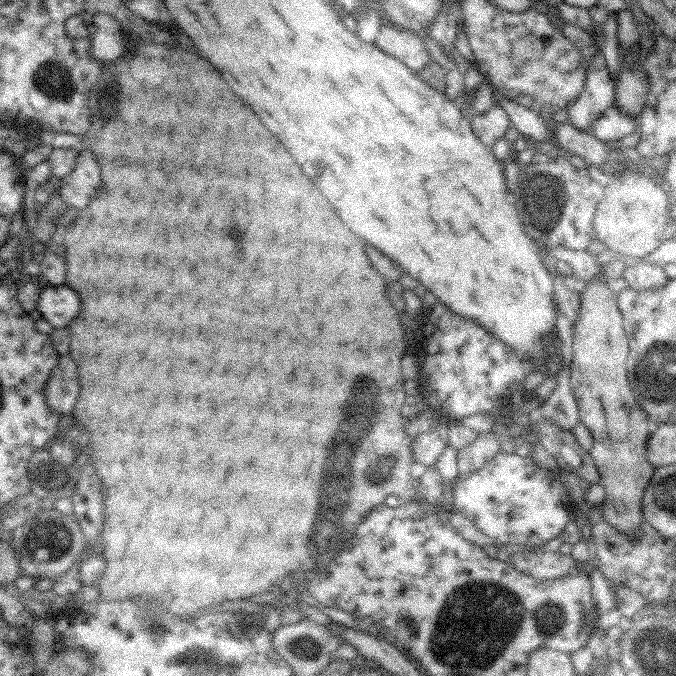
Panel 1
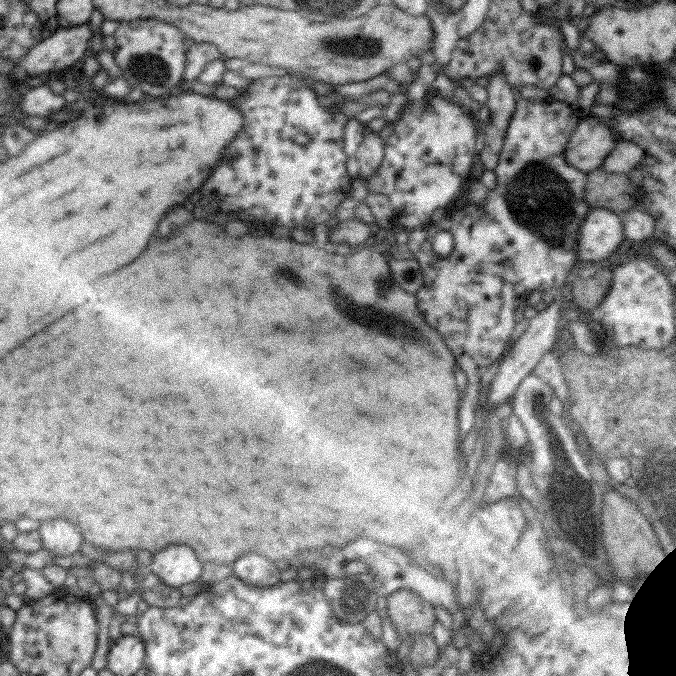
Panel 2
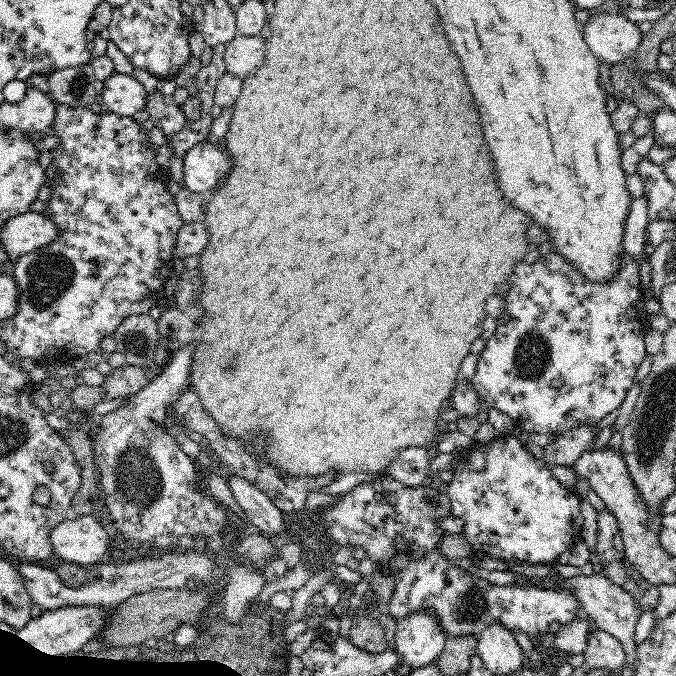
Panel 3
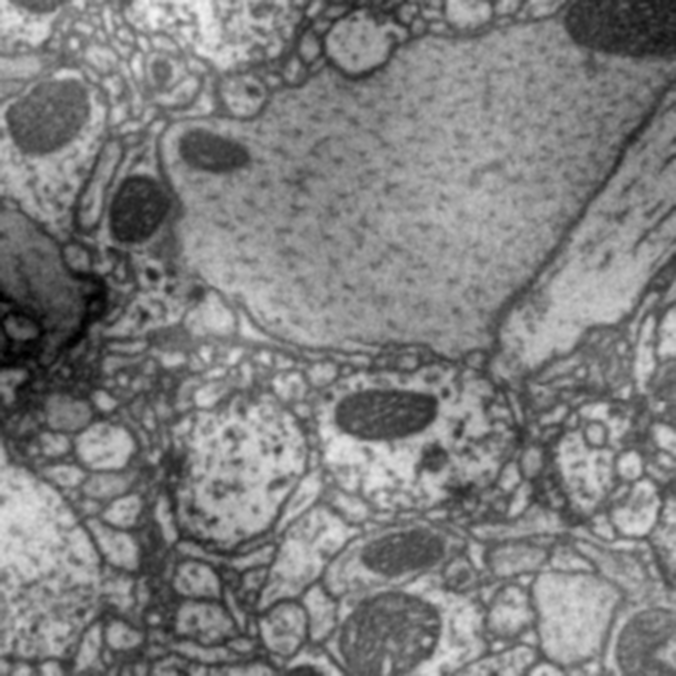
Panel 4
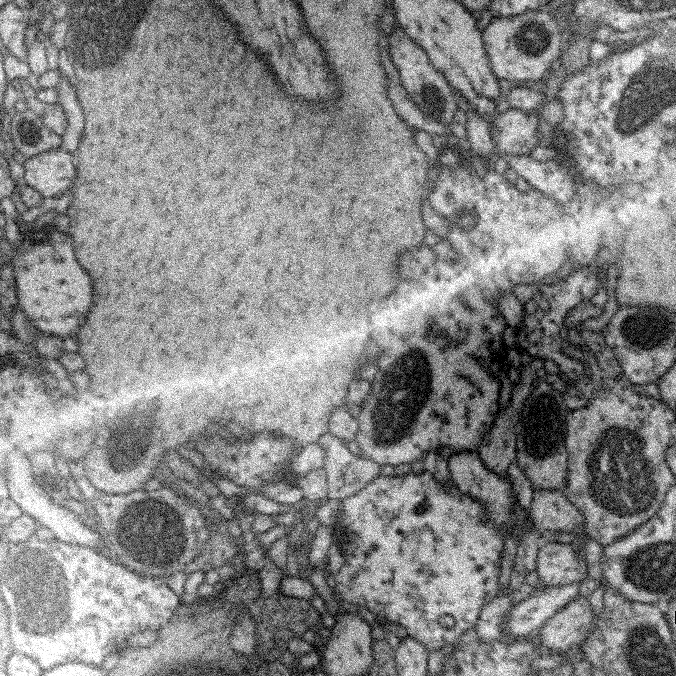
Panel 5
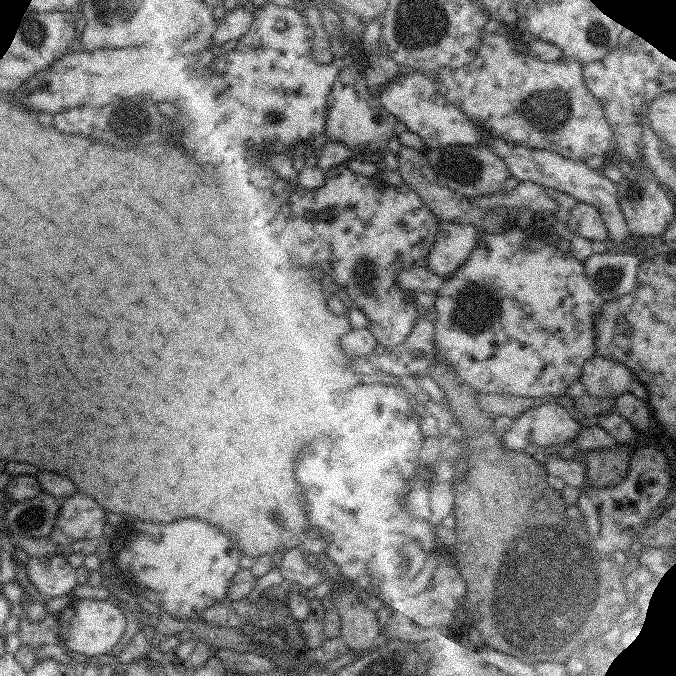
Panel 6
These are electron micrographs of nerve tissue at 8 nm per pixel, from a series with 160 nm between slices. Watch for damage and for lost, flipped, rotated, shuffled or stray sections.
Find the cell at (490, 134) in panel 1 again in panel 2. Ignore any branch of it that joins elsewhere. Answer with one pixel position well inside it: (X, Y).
(42, 101)

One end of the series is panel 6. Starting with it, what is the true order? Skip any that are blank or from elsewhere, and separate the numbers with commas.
6, 5, 4, 3, 2, 1

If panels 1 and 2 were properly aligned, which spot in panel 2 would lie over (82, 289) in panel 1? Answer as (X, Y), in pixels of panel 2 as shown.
(166, 549)

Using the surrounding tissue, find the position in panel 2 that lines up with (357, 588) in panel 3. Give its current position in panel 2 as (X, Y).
(539, 306)

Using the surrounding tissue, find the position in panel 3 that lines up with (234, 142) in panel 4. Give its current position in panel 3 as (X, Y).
(246, 324)

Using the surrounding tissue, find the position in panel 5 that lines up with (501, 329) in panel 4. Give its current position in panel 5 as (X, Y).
(362, 242)

